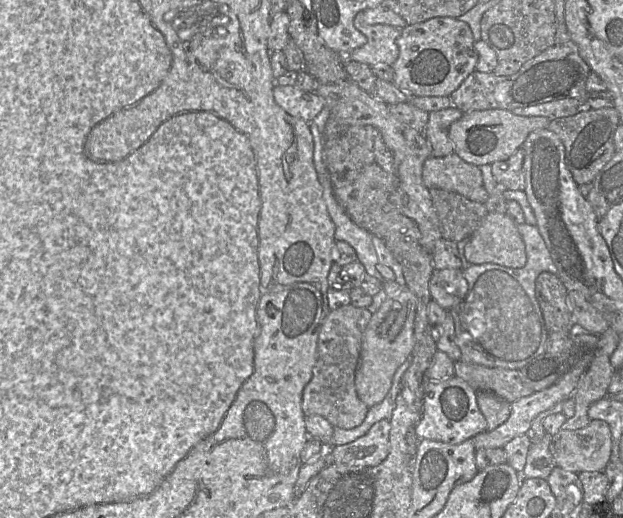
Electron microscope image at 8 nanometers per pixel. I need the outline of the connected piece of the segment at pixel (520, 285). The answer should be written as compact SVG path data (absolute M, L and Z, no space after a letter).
M507 190L503 192L506 200L514 200L521 206L525 222L518 224L518 231L524 241L527 262L522 268L510 268L494 263L470 264L463 270L468 282L464 299L449 311L454 321L455 342L461 351L461 360L487 367L519 370L534 358L546 353L548 331L541 308L535 295L535 281L542 272L557 274L550 252L536 226L536 217L528 201L526 192Z

